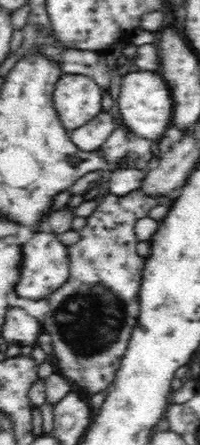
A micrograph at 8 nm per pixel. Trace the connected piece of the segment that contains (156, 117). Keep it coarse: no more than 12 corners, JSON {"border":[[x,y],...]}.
{"border":[[154,72],[124,76],[118,108],[128,129],[161,139],[174,118]]}

